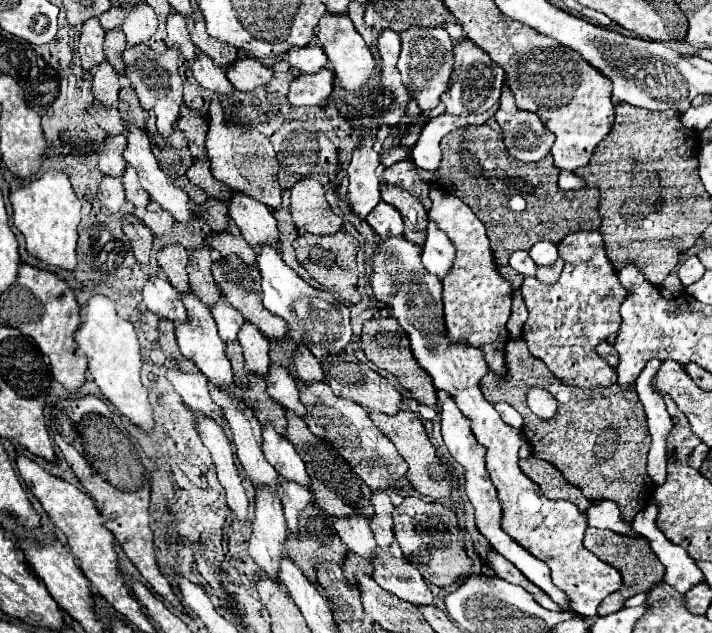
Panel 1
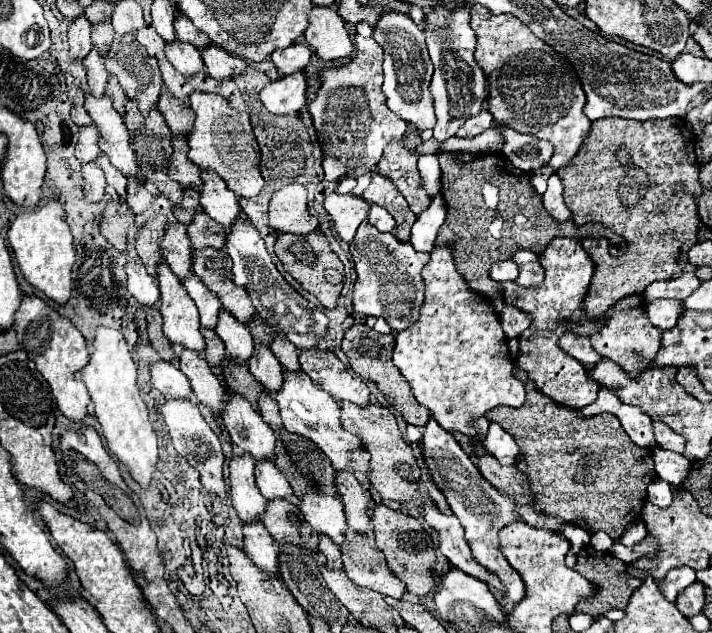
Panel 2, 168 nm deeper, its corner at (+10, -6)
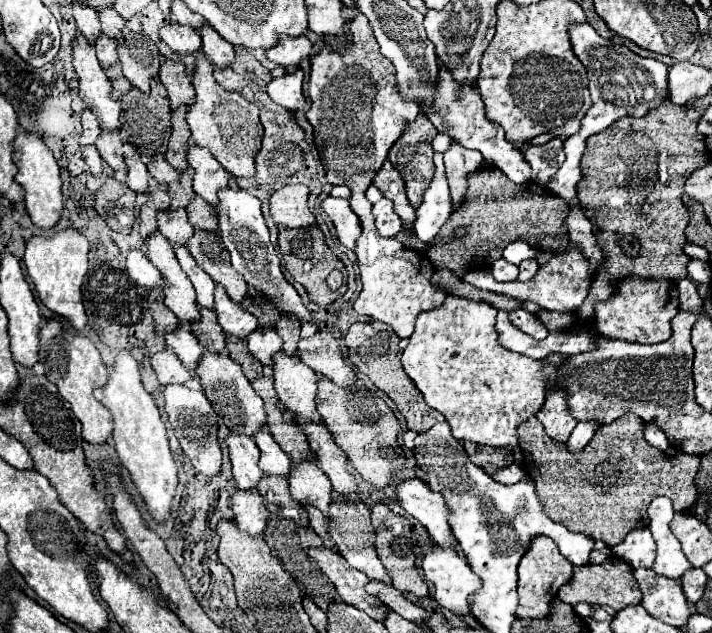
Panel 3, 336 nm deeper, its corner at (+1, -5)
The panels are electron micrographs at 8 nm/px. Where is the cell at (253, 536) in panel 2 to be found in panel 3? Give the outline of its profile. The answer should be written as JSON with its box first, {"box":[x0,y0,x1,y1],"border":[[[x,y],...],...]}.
{"box":[231,490,269,538],"border":[[[237,490],[231,498],[231,508],[235,512],[235,522],[239,530],[249,532],[253,538],[263,538],[269,522],[269,512],[263,506],[263,498],[259,498],[257,492],[247,494]]]}

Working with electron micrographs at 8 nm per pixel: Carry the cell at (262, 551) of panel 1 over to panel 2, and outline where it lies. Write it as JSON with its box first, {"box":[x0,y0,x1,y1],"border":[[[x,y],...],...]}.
{"box":[230,453,266,523],"border":[[[246,453],[234,455],[230,461],[230,501],[244,523],[260,519],[266,509],[266,499],[254,483],[254,463]]]}

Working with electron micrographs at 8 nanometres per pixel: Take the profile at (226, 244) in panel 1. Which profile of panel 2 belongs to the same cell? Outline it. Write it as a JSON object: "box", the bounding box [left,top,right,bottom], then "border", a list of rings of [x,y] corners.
{"box":[188,209,226,249],"border":[[[198,209],[194,213],[194,219],[188,225],[188,237],[190,237],[194,249],[224,247],[224,243],[226,243],[224,227],[214,223],[214,219],[210,219],[202,209]]]}

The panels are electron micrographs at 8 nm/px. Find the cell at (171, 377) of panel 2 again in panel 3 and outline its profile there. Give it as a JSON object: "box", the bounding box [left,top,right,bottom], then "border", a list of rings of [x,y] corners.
{"box":[151,350,191,386],"border":[[[165,350],[165,352],[157,352],[153,358],[151,358],[151,366],[157,374],[157,380],[167,386],[167,384],[185,384],[191,374],[187,372],[187,368],[179,362],[179,358]]]}

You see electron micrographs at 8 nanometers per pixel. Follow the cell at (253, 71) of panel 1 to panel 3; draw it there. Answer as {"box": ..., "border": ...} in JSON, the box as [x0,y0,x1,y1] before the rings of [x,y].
{"box":[201,26,235,68],"border":[[[203,26],[201,40],[203,40],[203,52],[205,52],[205,56],[215,66],[227,68],[227,66],[233,64],[233,60],[235,60],[233,46],[227,44],[227,40],[223,40],[219,34],[215,34],[215,30],[211,30],[211,26]]]}

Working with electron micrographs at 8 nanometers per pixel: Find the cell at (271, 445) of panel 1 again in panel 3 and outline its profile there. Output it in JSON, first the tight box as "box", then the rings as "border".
{"box":[197,352,267,436],"border":[[[205,352],[199,364],[199,376],[197,376],[205,388],[205,394],[213,406],[213,410],[223,418],[225,426],[235,434],[255,436],[255,432],[267,428],[267,412],[263,400],[255,394],[251,382],[241,372],[241,366],[233,362],[227,354],[211,354]]]}

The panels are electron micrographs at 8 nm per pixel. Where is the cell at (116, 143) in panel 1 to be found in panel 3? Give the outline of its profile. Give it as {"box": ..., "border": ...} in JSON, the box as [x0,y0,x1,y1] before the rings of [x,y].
{"box":[79,110,101,146],"border":[[[85,110],[83,116],[81,116],[81,120],[83,120],[83,134],[79,138],[79,144],[81,146],[95,144],[97,138],[99,138],[99,134],[101,134],[101,128],[99,128],[99,122],[97,122],[95,114],[91,110]]]}

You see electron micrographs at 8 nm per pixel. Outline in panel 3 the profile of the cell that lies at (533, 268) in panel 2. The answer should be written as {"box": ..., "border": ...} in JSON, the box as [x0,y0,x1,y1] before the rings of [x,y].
{"box":[519,260,539,282],"border":[[[525,260],[525,262],[521,262],[521,266],[519,266],[519,282],[533,280],[537,270],[539,270],[539,262],[537,260]]]}

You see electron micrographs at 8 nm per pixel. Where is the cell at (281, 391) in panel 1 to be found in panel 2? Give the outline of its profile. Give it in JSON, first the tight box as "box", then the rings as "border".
{"box":[250,345,282,393],"border":[[[256,345],[254,355],[250,357],[250,373],[266,391],[276,393],[282,387],[282,365],[266,345]]]}

